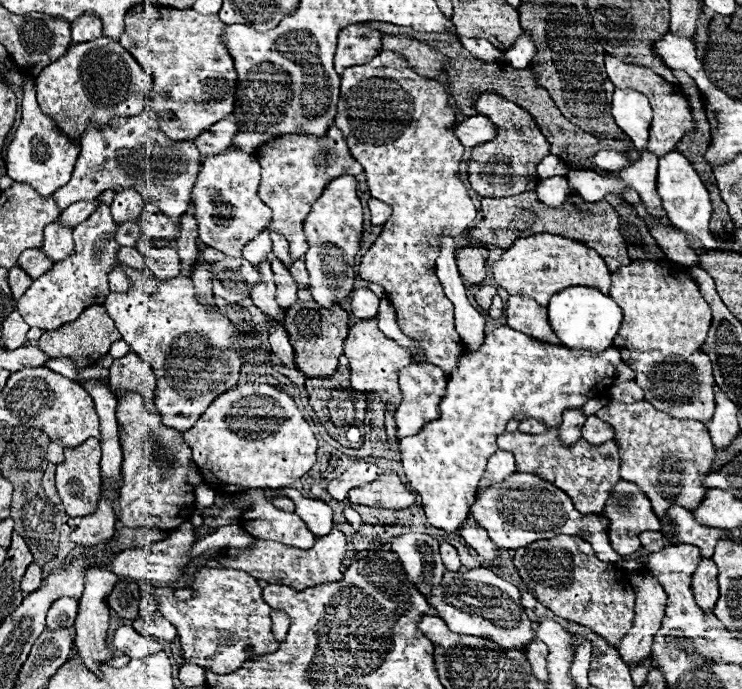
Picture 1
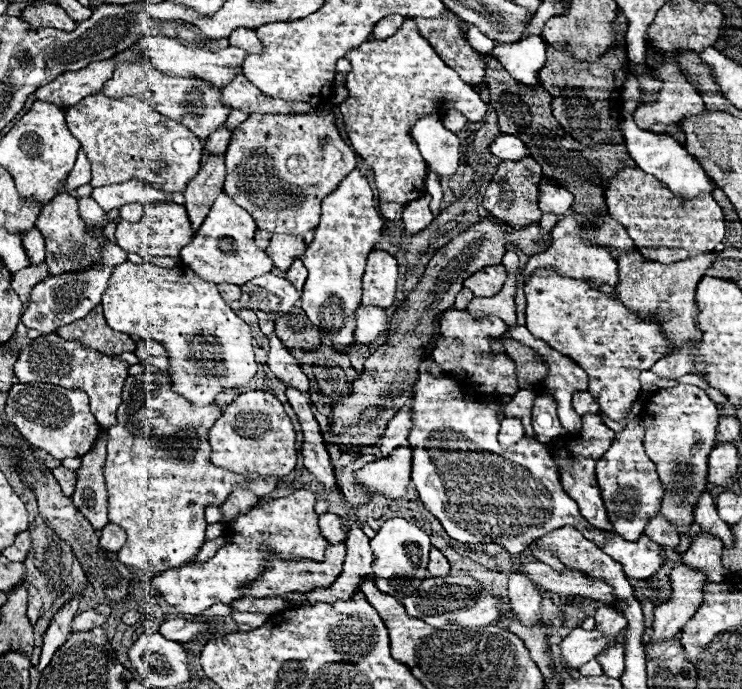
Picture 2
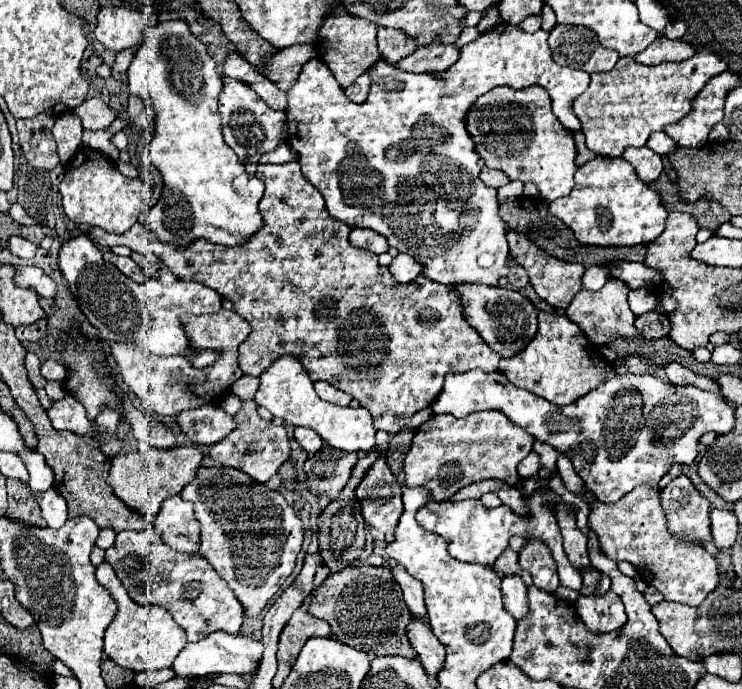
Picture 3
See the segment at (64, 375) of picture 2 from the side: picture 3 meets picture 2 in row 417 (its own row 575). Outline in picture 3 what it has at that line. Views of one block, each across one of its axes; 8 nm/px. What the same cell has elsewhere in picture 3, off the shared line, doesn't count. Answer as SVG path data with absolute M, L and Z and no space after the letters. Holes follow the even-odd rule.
M102 562L96 568L96 580L108 592L112 592L112 598L116 600L116 606L118 606L118 612L116 612L116 616L114 616L114 620L108 626L106 636L104 636L106 656L110 660L114 660L118 666L130 668L134 672L170 668L174 658L188 644L188 640L186 640L184 630L180 626L176 626L176 622L172 620L168 610L164 610L162 606L140 606L140 604L132 602L126 588L116 578L116 574L108 562Z

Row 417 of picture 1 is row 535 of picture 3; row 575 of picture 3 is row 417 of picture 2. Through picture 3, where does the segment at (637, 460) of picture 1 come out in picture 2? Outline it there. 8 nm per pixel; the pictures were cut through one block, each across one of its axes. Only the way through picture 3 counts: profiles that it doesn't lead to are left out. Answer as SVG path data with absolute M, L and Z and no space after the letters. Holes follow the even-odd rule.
M678 384L674 388L658 390L652 396L652 406L650 406L650 402L644 404L644 408L640 412L640 420L644 422L644 428L646 428L646 432L644 432L646 454L656 464L660 482L664 484L664 490L666 490L660 512L664 514L664 518L668 518L668 522L676 528L678 534L688 534L692 524L694 524L694 508L696 508L702 492L706 490L706 484L708 484L708 480L706 480L708 478L708 456L716 444L718 406L698 386Z

